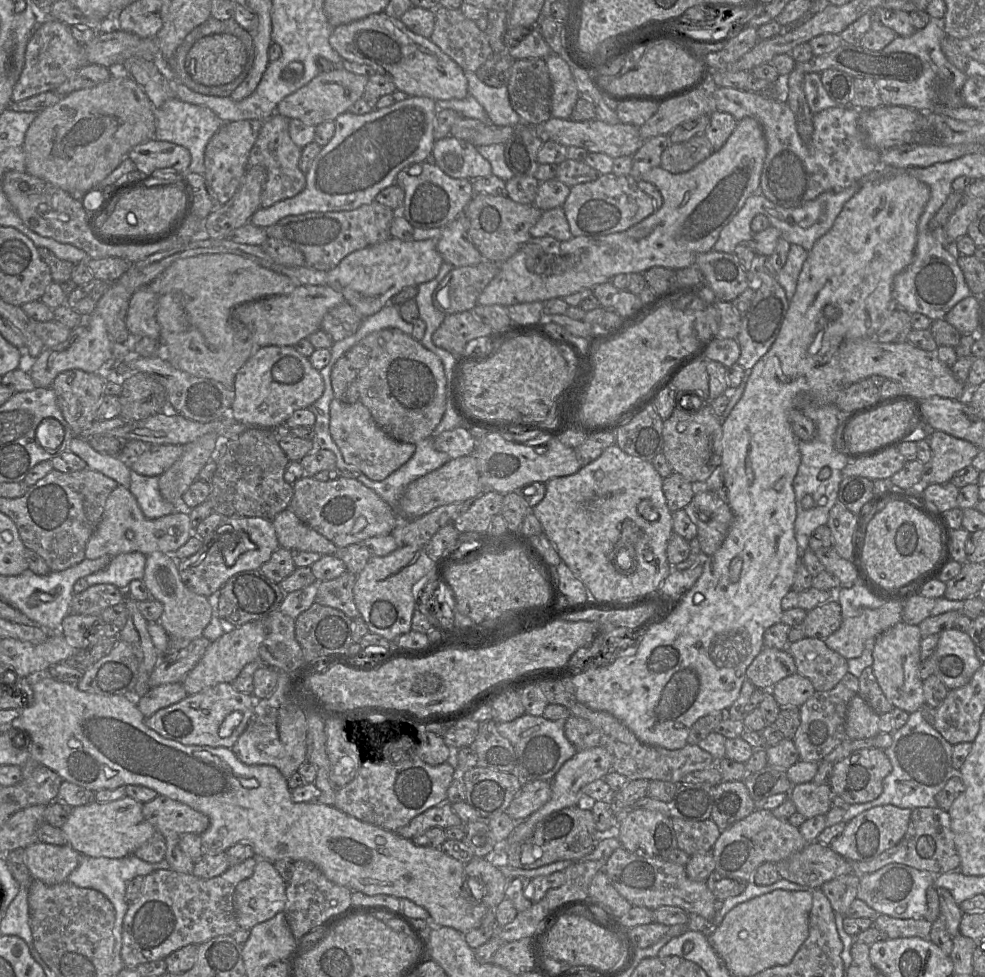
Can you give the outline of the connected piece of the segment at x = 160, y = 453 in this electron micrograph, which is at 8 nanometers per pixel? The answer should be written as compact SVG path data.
M178 444L150 445L147 451L128 466L140 475L159 477L181 456L183 448L183 445Z

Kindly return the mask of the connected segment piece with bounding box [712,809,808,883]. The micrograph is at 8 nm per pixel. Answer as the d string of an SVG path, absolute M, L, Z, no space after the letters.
M755 809L744 819L721 831L712 849L715 871L722 877L754 882L754 873L761 864L775 864L802 851L807 845L799 828L791 825L788 819L776 818L772 811L766 809Z

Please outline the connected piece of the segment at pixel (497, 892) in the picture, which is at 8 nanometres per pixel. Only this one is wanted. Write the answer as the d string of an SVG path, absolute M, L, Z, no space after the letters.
M475 857L465 864L466 877L476 879L484 888L485 896L481 902L488 908L496 908L497 905L506 898L505 889L507 886L507 878L502 874L500 869L491 864L487 859Z

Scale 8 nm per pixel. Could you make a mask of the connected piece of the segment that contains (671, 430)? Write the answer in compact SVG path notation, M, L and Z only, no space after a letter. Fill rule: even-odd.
M685 390L676 391L675 405L671 416L663 421L663 449L674 472L681 474L690 481L696 489L708 489L706 481L715 468L721 464L721 419L713 412L711 404L706 404L697 412L677 409L684 395L696 395Z

